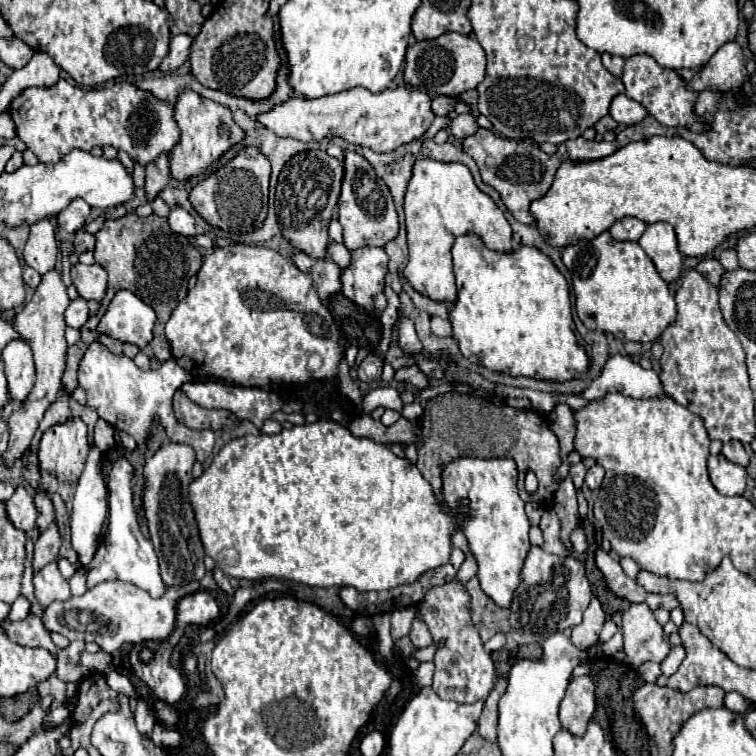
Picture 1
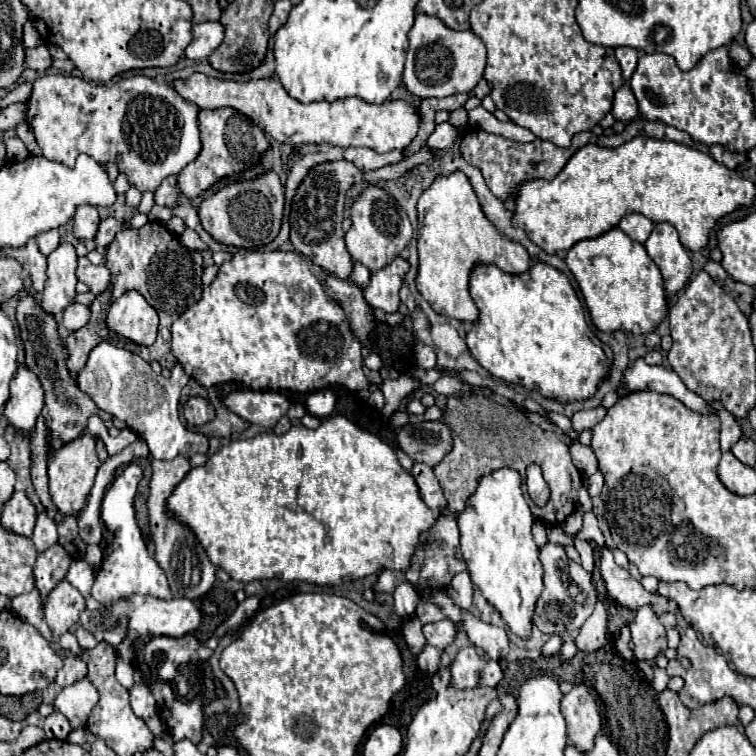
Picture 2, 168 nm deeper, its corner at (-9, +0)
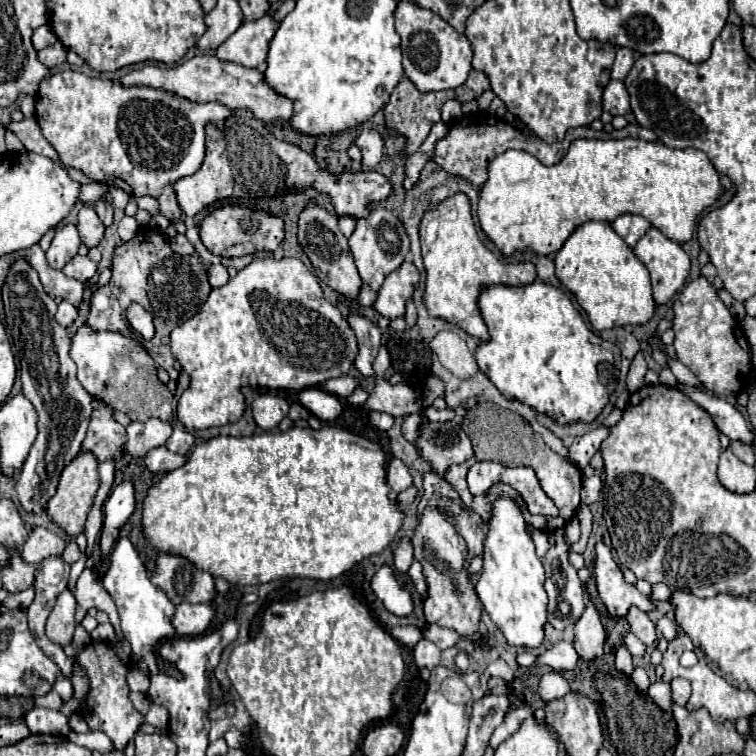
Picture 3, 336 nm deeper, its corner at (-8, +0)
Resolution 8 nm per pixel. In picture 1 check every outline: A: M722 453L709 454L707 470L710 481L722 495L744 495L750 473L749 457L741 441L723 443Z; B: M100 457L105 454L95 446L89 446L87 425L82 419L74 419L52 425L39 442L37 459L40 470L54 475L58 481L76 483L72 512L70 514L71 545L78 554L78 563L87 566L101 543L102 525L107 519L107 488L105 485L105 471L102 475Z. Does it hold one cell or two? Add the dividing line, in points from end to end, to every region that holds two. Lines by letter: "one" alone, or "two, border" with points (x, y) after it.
A: two, border (720, 454), (734, 462), (747, 469)
B: two, border (90, 447), (84, 465), (77, 482)

